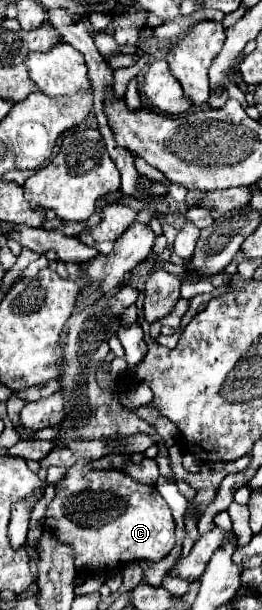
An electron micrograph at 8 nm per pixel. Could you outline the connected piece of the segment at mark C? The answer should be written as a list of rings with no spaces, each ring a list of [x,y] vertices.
[[[79,459],[69,467],[61,481],[55,483],[55,497],[47,505],[41,531],[51,533],[59,543],[73,547],[77,573],[113,571],[133,561],[161,561],[175,547],[175,521],[169,505],[155,487],[141,485],[119,469],[95,469],[93,459]]]

